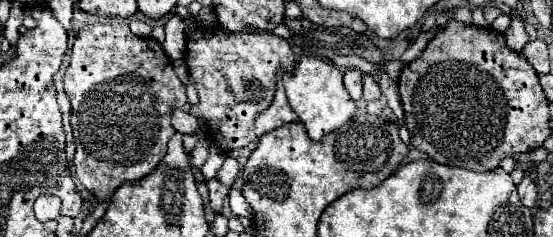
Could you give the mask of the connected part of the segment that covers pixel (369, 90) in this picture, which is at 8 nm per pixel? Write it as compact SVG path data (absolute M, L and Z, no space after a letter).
M365 74L363 76L363 98L365 100L375 100L381 96L381 90L379 90L379 84L375 82L375 78L371 74Z

